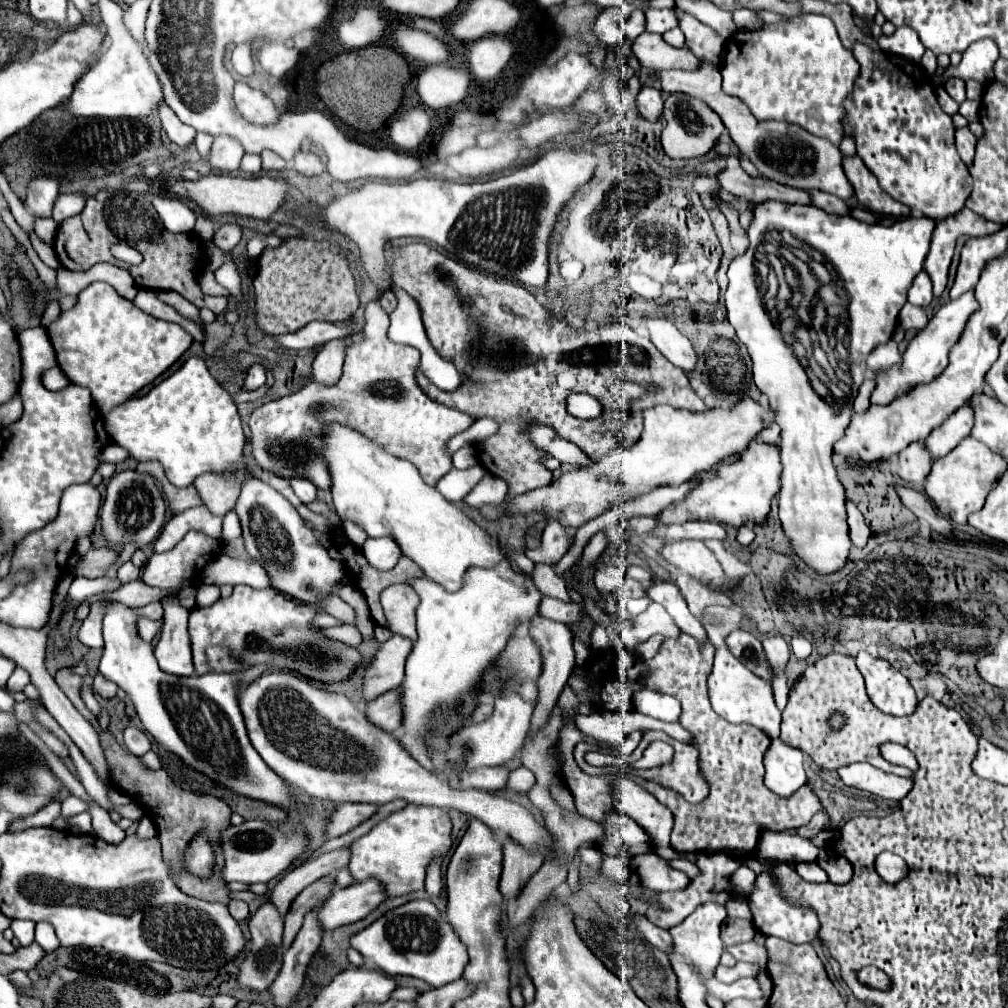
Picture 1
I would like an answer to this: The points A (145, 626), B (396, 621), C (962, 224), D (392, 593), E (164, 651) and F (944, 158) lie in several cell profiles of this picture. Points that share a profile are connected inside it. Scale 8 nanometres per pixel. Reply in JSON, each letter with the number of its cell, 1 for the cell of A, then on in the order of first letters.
{"A":1,"B":2,"C":3,"D":2,"E":4,"F":5}

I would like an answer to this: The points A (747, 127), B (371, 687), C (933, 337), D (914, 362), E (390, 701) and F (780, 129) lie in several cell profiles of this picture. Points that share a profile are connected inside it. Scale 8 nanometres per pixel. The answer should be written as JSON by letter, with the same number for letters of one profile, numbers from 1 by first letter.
{"A":1,"B":2,"C":3,"D":3,"E":4,"F":1}

